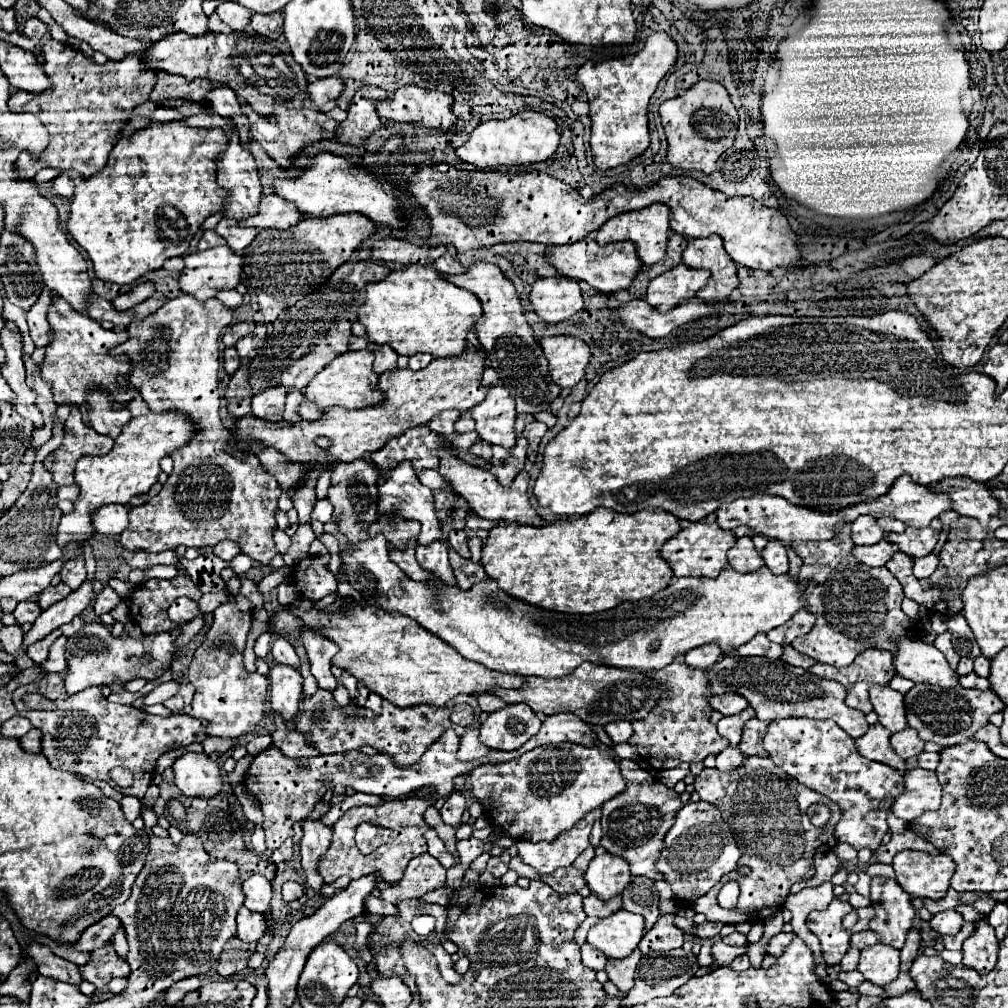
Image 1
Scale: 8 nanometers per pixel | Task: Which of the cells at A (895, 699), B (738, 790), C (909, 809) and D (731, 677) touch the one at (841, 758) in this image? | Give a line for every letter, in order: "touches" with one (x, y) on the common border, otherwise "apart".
A: apart
B: touches (812, 790)
C: touches (899, 794)
D: touches (817, 719)

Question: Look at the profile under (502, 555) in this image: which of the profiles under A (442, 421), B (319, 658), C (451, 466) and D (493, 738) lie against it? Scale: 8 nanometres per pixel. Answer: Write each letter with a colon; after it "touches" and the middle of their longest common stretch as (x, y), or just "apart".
A: apart
B: apart
C: touches (523, 524)
D: apart

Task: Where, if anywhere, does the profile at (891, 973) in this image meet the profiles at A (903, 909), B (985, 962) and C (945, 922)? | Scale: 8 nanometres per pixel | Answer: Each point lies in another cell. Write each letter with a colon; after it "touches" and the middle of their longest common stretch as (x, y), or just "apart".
A: touches (888, 945)
B: apart
C: apart

